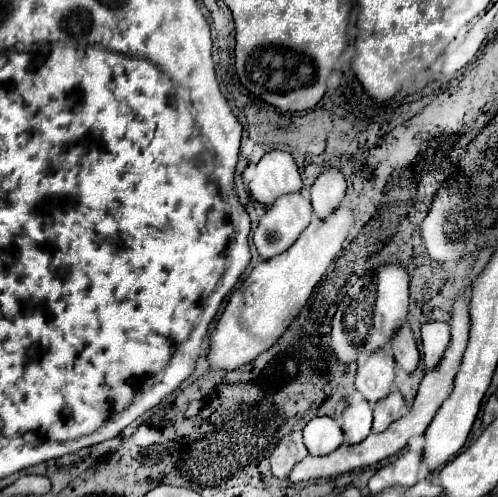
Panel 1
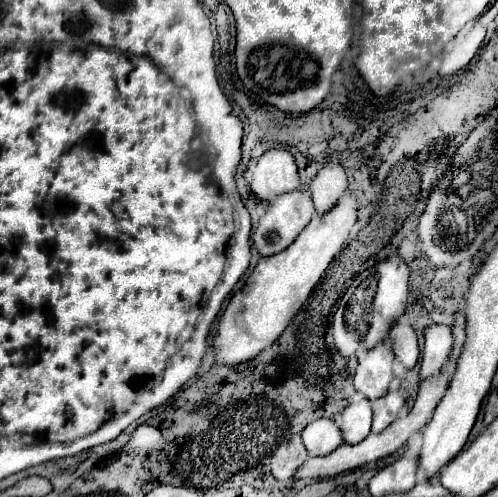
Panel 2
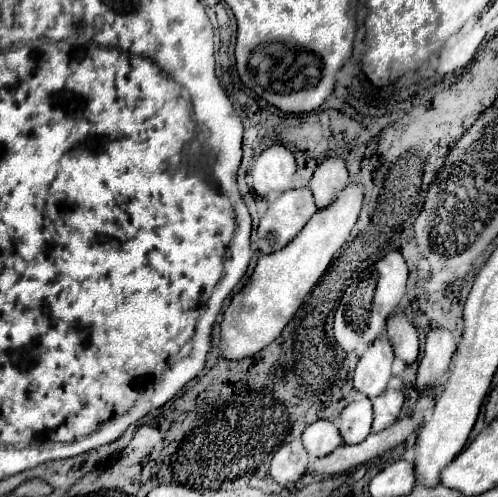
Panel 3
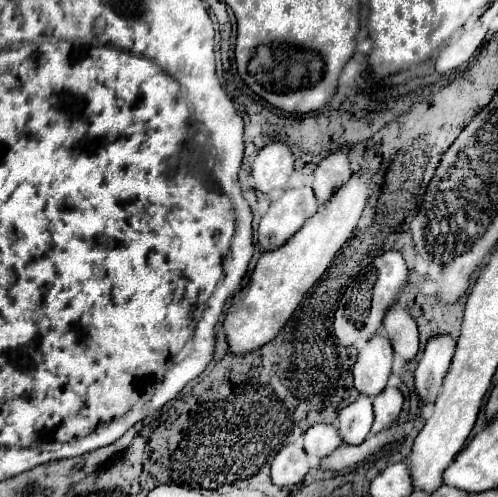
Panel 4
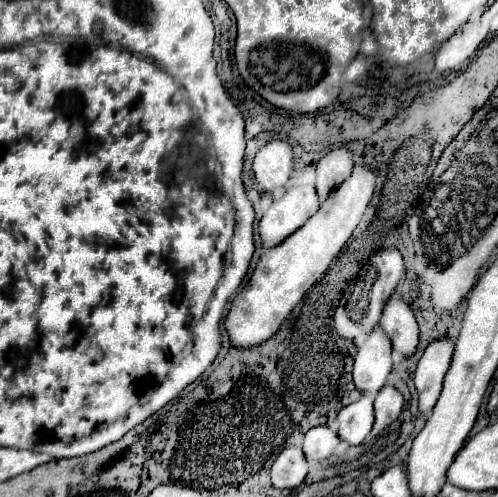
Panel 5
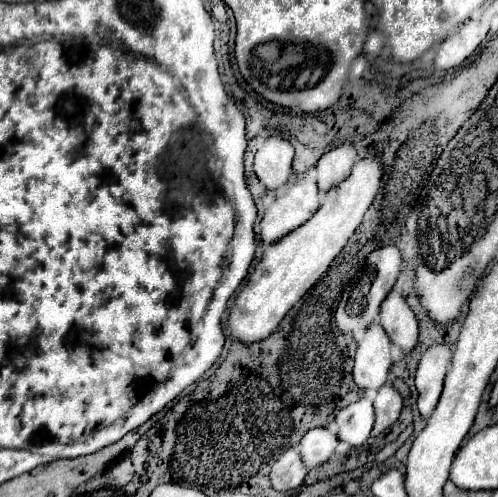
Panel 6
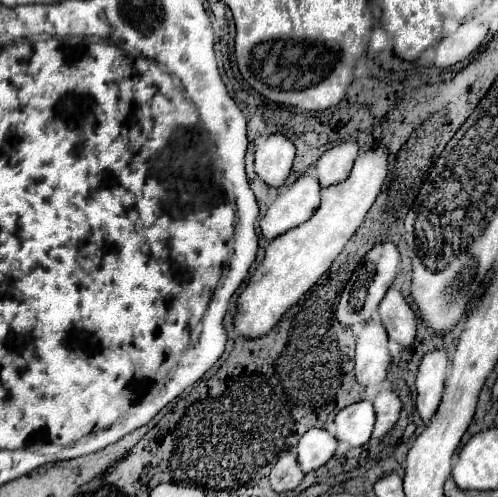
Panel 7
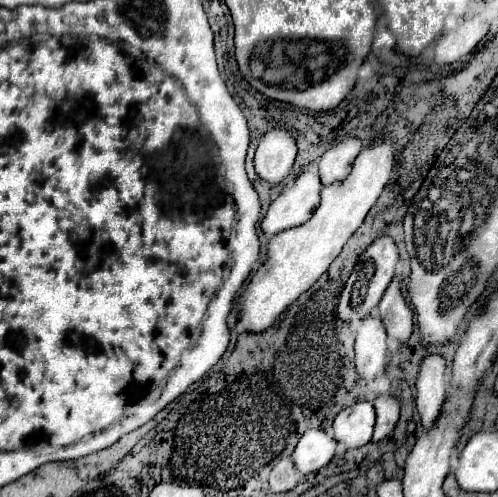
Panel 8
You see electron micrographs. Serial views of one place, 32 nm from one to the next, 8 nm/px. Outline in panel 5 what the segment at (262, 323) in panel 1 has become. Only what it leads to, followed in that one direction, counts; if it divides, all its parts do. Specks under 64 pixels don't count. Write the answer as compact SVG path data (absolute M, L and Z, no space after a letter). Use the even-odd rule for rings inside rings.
M356 164L350 178L328 194L326 202L320 204L320 210L302 228L284 238L282 244L262 252L256 270L252 272L248 284L236 294L224 322L234 346L252 348L278 332L282 320L302 300L308 288L322 278L330 262L336 258L362 220L362 214L376 190L376 174L378 172L374 166Z

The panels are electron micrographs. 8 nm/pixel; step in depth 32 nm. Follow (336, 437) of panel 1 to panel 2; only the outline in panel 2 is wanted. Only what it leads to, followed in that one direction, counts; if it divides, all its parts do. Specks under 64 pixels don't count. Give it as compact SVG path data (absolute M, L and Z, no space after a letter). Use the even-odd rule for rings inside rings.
M328 418L310 422L302 432L302 440L310 456L326 456L344 442L336 422Z

